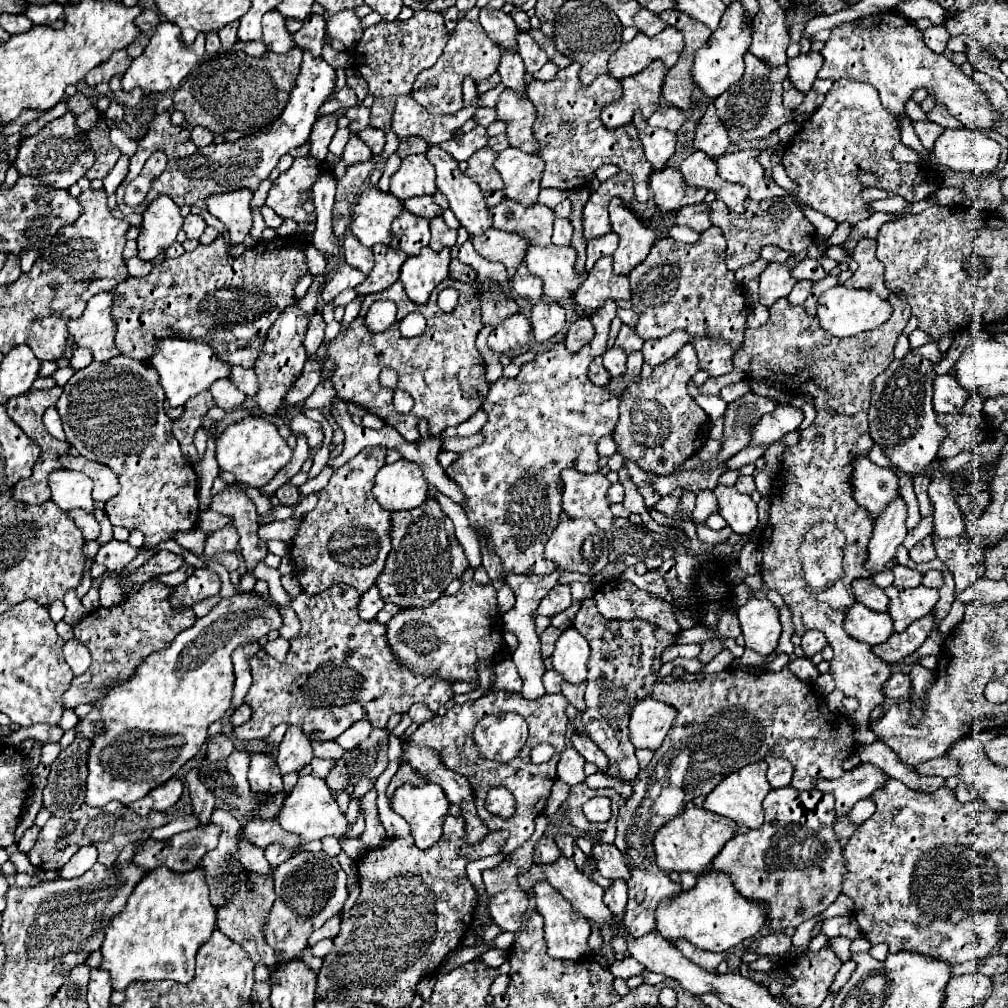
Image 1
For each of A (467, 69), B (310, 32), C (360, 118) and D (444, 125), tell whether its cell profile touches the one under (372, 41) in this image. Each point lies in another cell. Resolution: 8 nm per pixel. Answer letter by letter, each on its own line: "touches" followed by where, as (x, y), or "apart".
A: touches (430, 66)
B: apart
C: touches (369, 117)
D: touches (394, 108)

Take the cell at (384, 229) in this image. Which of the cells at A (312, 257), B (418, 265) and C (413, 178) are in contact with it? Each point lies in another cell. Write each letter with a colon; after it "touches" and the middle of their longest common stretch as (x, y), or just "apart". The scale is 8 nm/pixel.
A: apart
B: apart
C: touches (396, 196)

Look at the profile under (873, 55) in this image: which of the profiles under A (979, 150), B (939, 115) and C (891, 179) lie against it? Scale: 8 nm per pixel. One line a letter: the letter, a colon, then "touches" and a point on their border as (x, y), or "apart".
A: touches (972, 128)
B: touches (949, 111)
C: touches (873, 88)

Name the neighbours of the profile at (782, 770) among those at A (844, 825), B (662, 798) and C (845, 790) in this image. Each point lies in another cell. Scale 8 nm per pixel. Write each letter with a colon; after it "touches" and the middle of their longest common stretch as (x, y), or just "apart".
A: apart
B: touches (784, 759)
C: apart

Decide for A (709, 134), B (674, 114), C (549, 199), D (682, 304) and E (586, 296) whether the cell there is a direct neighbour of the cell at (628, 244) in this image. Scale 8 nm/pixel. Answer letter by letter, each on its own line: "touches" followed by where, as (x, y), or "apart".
A: apart
B: apart
C: apart
D: touches (642, 260)
E: touches (616, 272)

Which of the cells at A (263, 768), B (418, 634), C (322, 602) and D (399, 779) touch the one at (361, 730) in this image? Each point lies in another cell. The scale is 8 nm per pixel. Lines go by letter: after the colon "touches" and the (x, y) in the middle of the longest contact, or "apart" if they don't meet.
A: apart
B: apart
C: touches (355, 722)
D: apart

